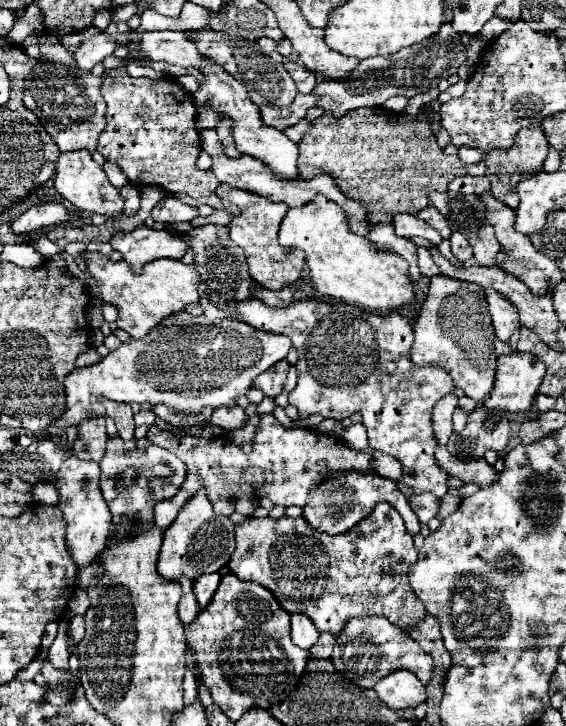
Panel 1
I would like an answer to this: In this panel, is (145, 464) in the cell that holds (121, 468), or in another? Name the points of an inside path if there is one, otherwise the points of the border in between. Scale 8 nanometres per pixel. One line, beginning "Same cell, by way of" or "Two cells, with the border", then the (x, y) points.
Same cell, by way of (127, 461)

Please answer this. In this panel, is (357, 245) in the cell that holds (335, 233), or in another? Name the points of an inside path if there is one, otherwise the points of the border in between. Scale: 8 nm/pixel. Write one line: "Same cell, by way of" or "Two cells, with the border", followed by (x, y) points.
Same cell, by way of (346, 238)

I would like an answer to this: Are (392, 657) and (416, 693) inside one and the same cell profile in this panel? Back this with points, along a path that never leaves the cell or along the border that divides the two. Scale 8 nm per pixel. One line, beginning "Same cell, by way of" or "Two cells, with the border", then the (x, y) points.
Two cells, with the border (374, 689), (376, 682), (379, 682), (384, 676), (388, 676), (388, 674), (396, 670), (409, 670), (413, 672), (425, 685)

